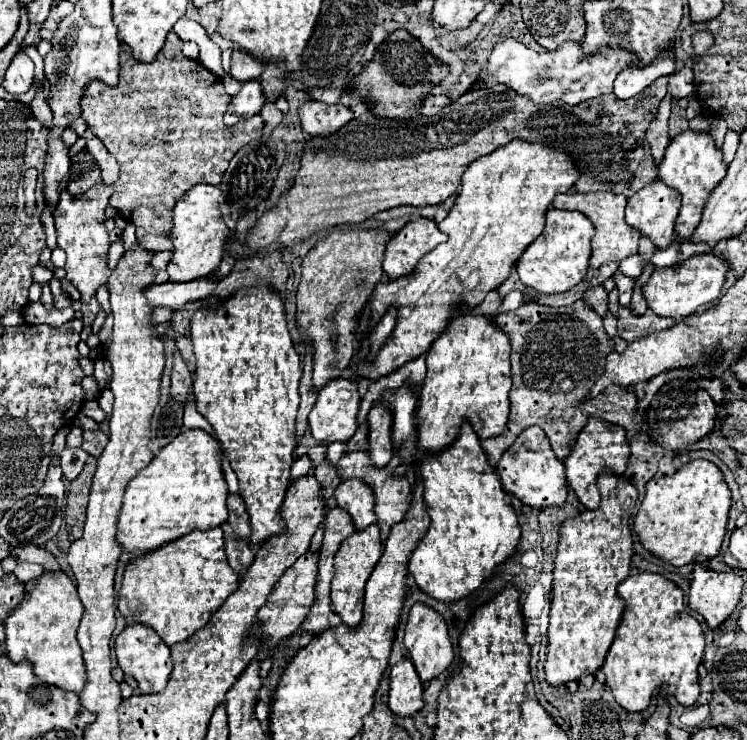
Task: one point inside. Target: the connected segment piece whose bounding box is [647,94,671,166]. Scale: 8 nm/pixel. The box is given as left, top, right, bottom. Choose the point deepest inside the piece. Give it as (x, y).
(658, 136)

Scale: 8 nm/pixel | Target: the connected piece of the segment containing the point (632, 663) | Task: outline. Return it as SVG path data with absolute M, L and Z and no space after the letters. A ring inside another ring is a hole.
M649 572L629 576L617 590L625 600L625 610L607 652L603 672L619 706L629 712L647 710L651 694L659 684L673 684L677 702L685 708L695 706L699 698L697 668L703 660L705 636L699 622L685 612L683 590L663 576Z

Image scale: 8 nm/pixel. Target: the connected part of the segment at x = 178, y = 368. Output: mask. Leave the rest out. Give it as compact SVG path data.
M179 350L173 354L175 358L175 364L173 364L173 372L171 372L171 396L179 402L179 404L185 404L191 396L191 386L193 386L193 376L191 372L187 370Z

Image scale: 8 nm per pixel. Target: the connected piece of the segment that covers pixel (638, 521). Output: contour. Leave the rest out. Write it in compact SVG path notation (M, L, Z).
M691 460L675 474L651 478L647 482L647 492L635 516L633 528L643 548L671 566L705 562L719 554L725 538L729 508L731 492L721 470L713 462Z

